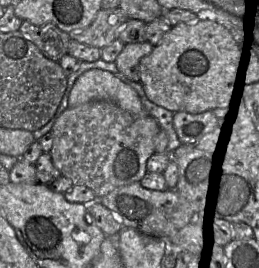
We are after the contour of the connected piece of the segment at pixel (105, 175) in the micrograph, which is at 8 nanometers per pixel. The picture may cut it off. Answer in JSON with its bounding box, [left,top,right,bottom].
[50,100,160,199]

